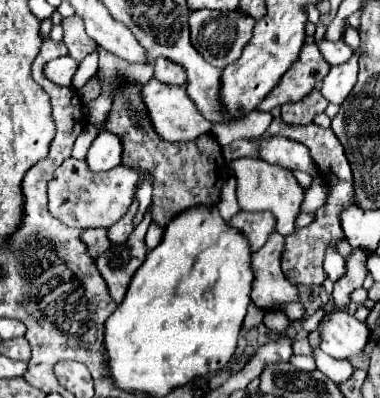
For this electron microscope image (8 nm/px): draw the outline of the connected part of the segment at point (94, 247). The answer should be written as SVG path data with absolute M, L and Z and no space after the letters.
M96 228L96 230L82 230L80 240L82 240L82 244L86 244L88 256L92 256L92 258L100 256L102 252L106 252L106 250L112 246L112 244L110 244L110 240L106 238L106 230L104 230L104 228Z

